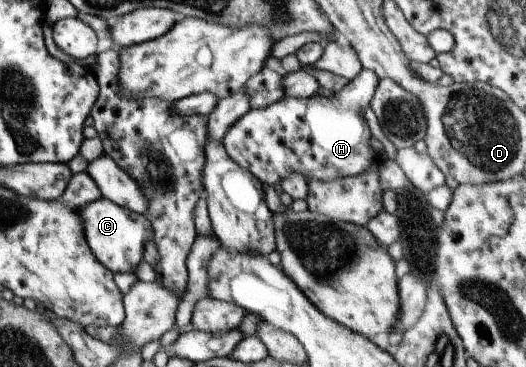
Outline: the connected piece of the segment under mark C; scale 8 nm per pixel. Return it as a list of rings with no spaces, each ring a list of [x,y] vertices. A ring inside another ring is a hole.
[[[102,197],[78,210],[78,216],[84,224],[86,244],[102,266],[116,274],[136,272],[138,265],[144,260],[144,246],[154,240],[154,230],[146,215],[136,214]]]

